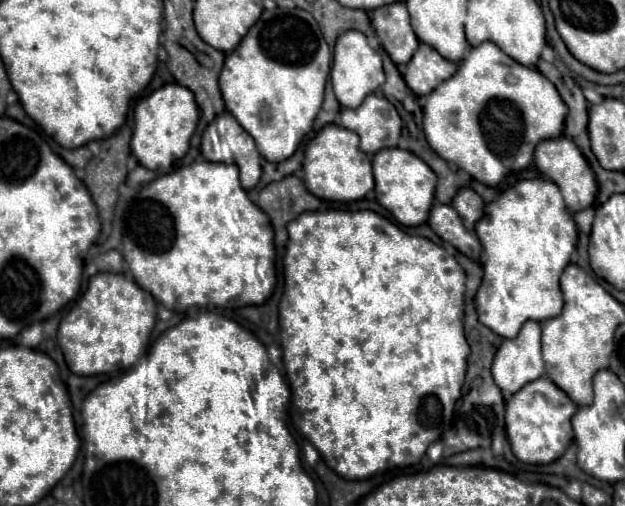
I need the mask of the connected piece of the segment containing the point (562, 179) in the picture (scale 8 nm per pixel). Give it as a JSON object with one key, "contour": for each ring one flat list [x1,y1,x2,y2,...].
{"contour":[[557,137,557,139,541,141,535,148,535,167,547,179,551,179,551,181,555,181,559,185,559,189,563,193,563,201,565,201,569,213,577,213,577,211,589,209,593,205,595,195,597,195,595,173,591,171,591,167,585,161,583,153,579,151,579,147,571,139]]}

